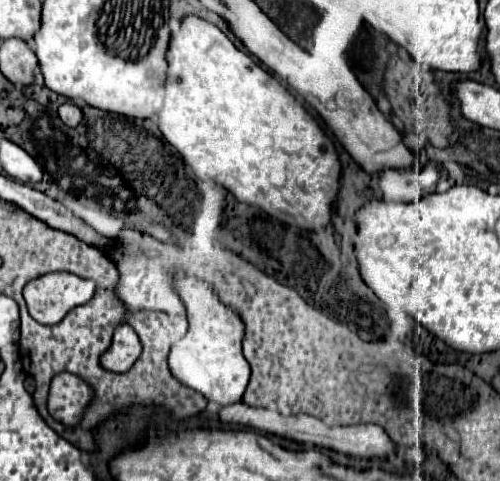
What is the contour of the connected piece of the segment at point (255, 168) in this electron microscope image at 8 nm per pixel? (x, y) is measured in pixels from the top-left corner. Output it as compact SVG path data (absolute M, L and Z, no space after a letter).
M186 16L180 20L180 30L172 32L170 36L170 44L168 44L168 54L166 54L166 62L168 62L168 70L166 70L166 82L164 82L164 100L166 104L160 108L158 112L158 128L164 134L164 138L182 154L184 162L192 168L192 172L202 178L202 180L214 180L216 184L222 184L228 192L232 192L240 202L246 204L256 204L260 206L266 214L278 218L280 222L286 224L294 224L306 230L316 230L316 228L324 228L330 222L332 216L332 202L338 194L338 180L340 180L340 162L338 162L338 154L334 150L334 144L330 142L330 138L322 132L322 128L318 126L316 120L312 120L312 116L296 102L296 98L274 78L270 76L266 70L262 70L246 52L238 50L232 40L214 24L198 18L198 16Z

